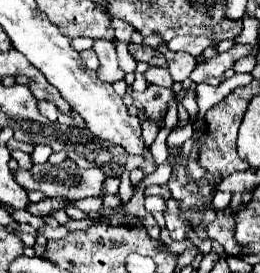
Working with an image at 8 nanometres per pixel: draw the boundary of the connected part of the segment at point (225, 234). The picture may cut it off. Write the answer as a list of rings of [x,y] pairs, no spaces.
[[[229,207],[223,211],[217,211],[217,219],[205,227],[205,233],[209,235],[209,239],[221,243],[225,247],[227,255],[239,255],[241,245],[235,241],[233,231],[235,231],[235,221],[233,221]]]

